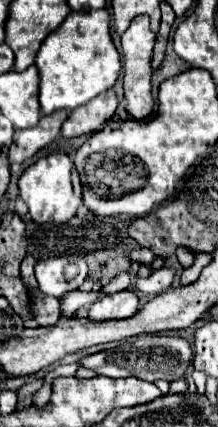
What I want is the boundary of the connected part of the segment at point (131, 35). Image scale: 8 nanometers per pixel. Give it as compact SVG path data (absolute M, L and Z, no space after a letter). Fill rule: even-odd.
M136 16L128 30L122 34L122 52L124 52L124 100L126 100L126 110L134 120L144 120L150 116L154 108L152 100L152 86L150 86L150 58L152 58L152 48L154 48L154 32L150 32L148 26L148 16Z

